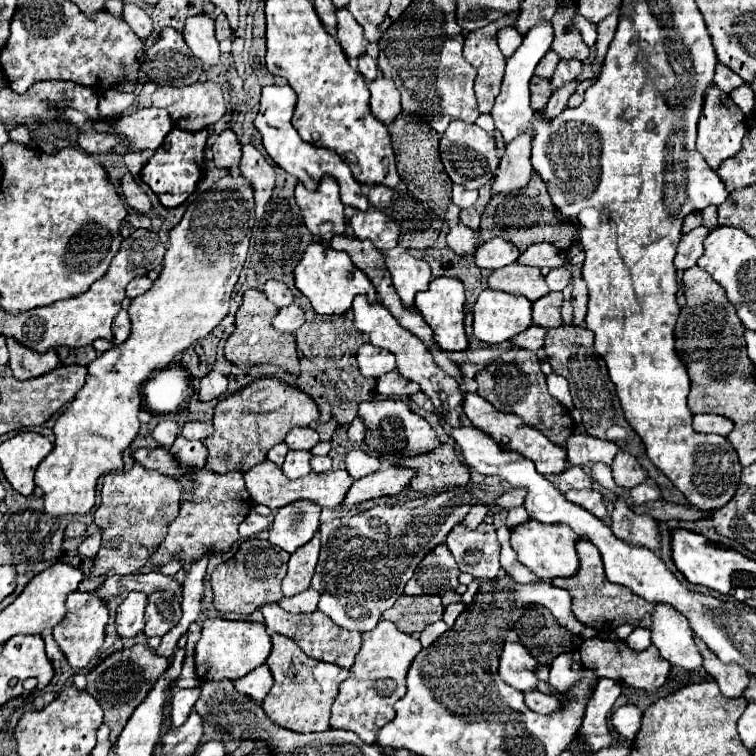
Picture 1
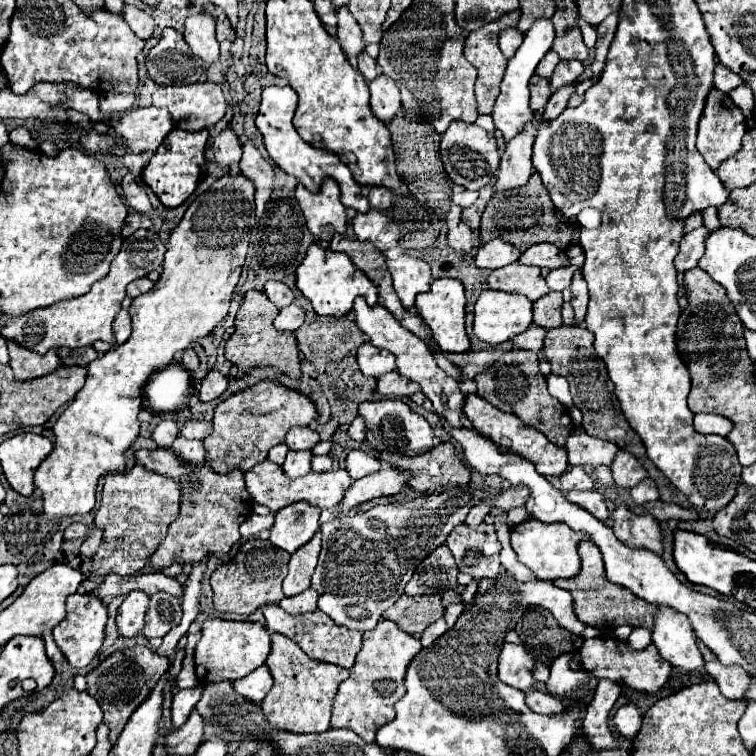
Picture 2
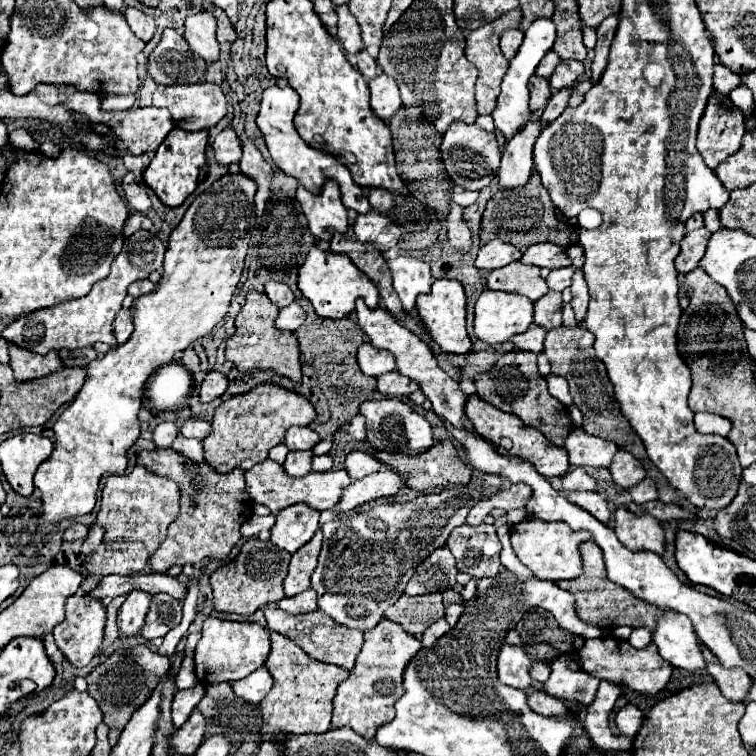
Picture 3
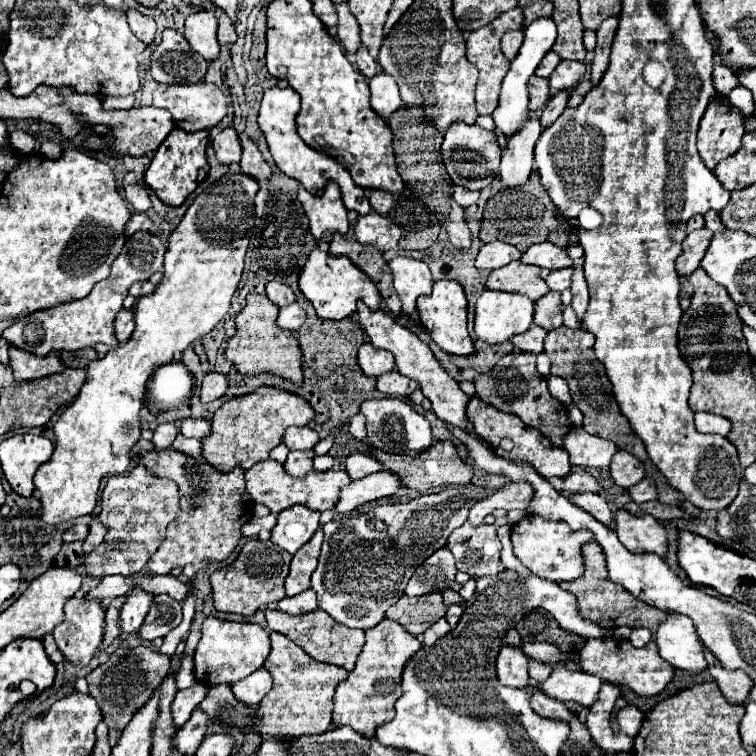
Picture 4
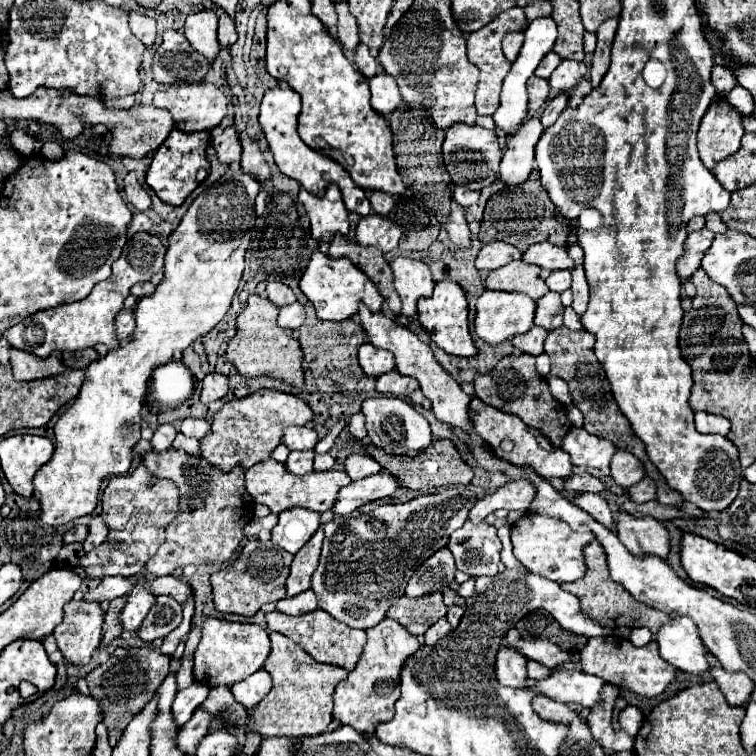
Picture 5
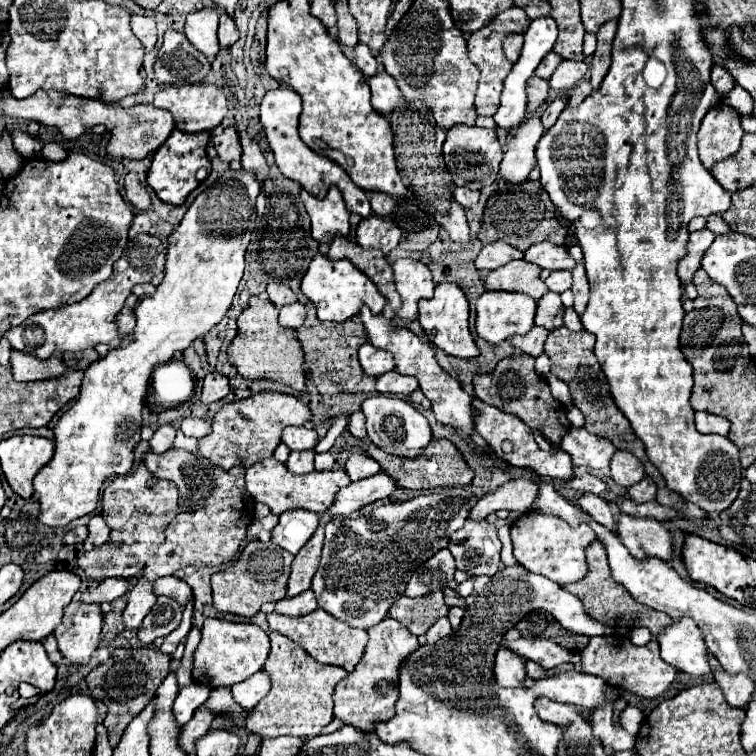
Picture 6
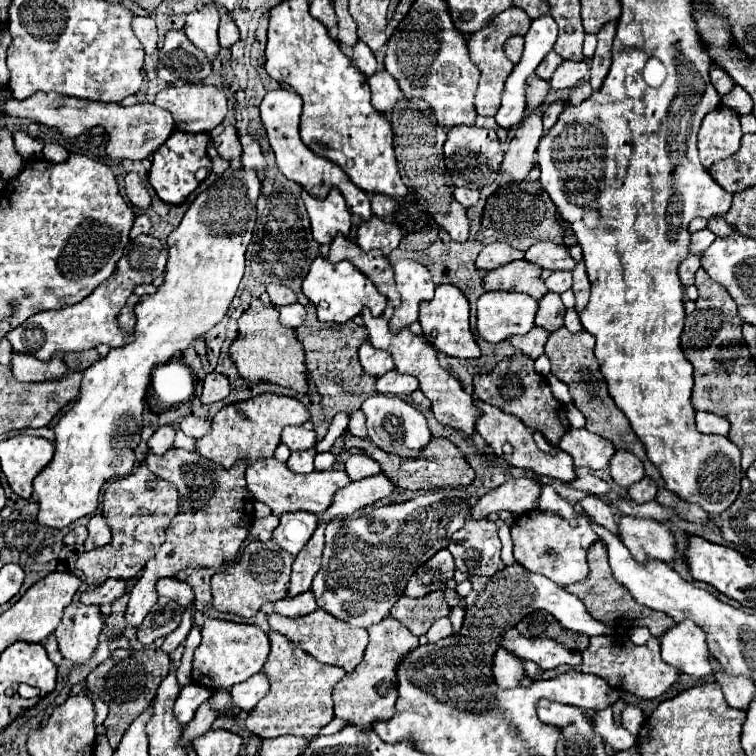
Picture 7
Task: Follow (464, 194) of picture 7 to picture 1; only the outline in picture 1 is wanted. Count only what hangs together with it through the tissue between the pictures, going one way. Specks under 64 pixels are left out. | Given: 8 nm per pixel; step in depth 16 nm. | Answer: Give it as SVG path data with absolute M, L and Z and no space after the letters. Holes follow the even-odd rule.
M458 184L452 188L452 202L456 206L460 206L460 208L472 206L476 202L476 198L478 198L478 192L476 190L468 190L468 188L458 186Z

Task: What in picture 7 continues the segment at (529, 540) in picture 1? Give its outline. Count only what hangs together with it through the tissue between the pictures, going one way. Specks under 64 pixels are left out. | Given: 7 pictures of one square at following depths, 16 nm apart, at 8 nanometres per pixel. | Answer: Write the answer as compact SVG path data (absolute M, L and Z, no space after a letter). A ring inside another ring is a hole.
M530 510L514 520L512 540L514 540L514 558L518 564L522 564L530 572L544 574L554 584L566 588L568 584L582 582L588 578L586 552L598 540L598 536L592 530L590 520L584 516L580 516L578 524L572 528L568 524L568 520L564 520L552 512Z

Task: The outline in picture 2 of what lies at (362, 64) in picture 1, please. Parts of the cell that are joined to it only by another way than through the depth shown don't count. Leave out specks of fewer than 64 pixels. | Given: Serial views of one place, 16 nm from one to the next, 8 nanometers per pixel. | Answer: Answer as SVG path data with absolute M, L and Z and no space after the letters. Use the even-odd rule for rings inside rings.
M364 50L364 52L360 52L358 56L356 56L356 60L358 60L358 70L364 74L364 78L366 80L372 80L372 78L376 78L378 76L378 64L376 64L376 60L374 58L370 58L368 56L368 52Z

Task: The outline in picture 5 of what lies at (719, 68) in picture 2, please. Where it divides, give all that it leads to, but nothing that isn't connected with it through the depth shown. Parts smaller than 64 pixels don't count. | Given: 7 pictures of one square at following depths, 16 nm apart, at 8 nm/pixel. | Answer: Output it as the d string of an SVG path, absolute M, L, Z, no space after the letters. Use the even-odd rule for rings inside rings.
M714 64L712 84L720 96L726 96L736 86L736 78L732 76L732 72L728 68L722 68L722 64Z

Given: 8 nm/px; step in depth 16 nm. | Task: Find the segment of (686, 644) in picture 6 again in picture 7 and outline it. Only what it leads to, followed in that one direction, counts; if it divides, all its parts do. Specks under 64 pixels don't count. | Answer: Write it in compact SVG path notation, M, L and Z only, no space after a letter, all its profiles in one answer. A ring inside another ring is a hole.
M684 620L660 636L662 660L678 668L684 674L706 678L712 674L710 648L704 636L692 620Z

